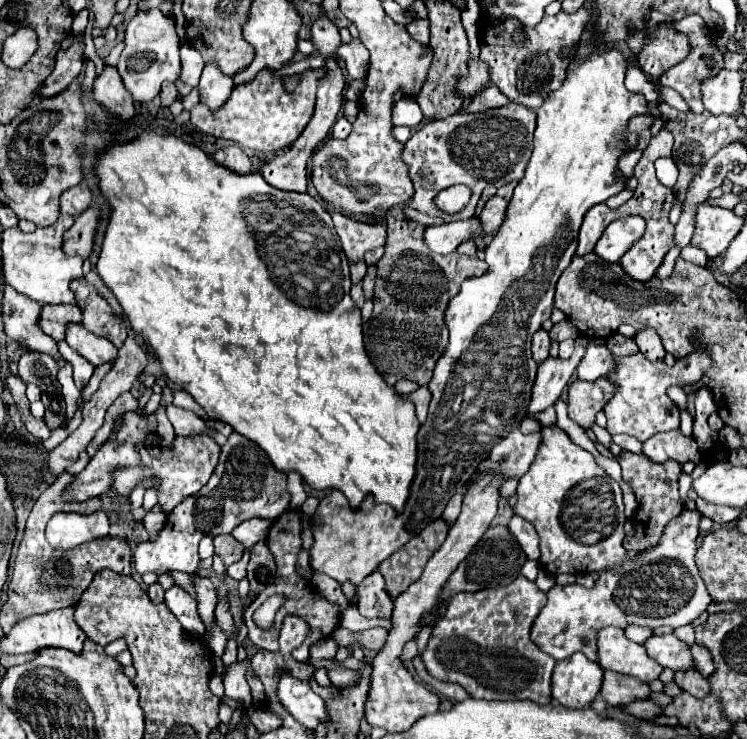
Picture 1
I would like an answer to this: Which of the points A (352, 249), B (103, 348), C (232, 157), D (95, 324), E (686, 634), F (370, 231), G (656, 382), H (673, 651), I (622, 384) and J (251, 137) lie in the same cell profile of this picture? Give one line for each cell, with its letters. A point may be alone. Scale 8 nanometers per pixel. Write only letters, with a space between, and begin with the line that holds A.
A F
B
C
D
E
G I
H
J

